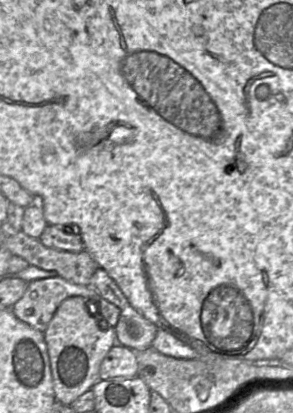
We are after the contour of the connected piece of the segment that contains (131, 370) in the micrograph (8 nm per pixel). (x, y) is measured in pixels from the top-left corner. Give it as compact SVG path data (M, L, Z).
M121 344L114 345L103 359L100 380L135 377L138 374L137 352Z

